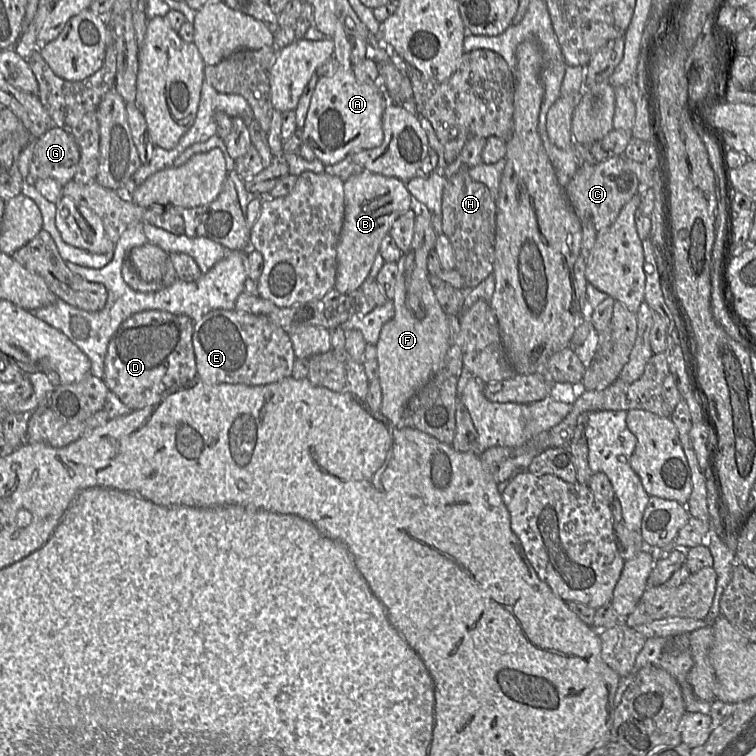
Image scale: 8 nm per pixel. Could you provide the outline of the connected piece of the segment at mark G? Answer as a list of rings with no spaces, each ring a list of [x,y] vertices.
[[[54,126],[35,140],[27,181],[34,184],[38,179],[52,178],[64,187],[73,180],[79,161],[80,149],[74,135],[64,127]]]

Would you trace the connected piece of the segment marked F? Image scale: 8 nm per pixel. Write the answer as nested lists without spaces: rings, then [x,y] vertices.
[[[416,216],[411,246],[397,262],[394,315],[383,325],[376,343],[380,412],[394,425],[400,422],[412,396],[437,373],[450,347],[449,320],[436,298],[428,272],[428,256],[435,248],[437,237],[431,217]]]

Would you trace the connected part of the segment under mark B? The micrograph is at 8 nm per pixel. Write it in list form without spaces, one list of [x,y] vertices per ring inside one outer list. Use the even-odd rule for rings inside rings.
[[[362,170],[344,182],[345,212],[337,242],[337,272],[334,289],[349,293],[359,289],[367,279],[378,255],[382,239],[392,224],[415,203],[406,182],[369,170]]]

